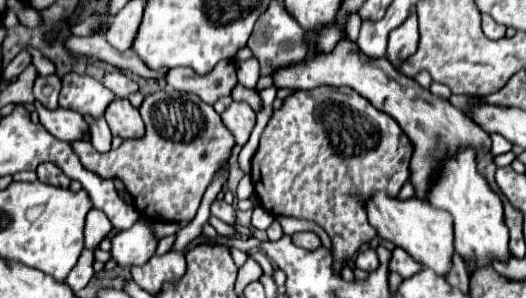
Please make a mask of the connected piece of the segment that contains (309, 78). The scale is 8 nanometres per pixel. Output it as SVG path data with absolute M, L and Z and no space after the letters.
M343 31L343 39L337 43L333 53L315 55L315 59L303 59L299 63L291 63L291 67L281 67L271 75L275 79L275 87L289 87L289 89L315 89L319 85L333 85L341 87L347 85L355 89L359 95L367 97L379 111L391 115L405 135L413 143L413 157L411 157L411 185L415 187L415 197L427 199L433 179L439 177L443 163L451 159L459 149L475 147L477 153L477 169L497 169L491 155L491 139L487 131L475 127L471 119L459 109L455 109L447 99L439 99L433 93L421 89L415 79L409 79L391 67L387 59L367 59L355 43Z

